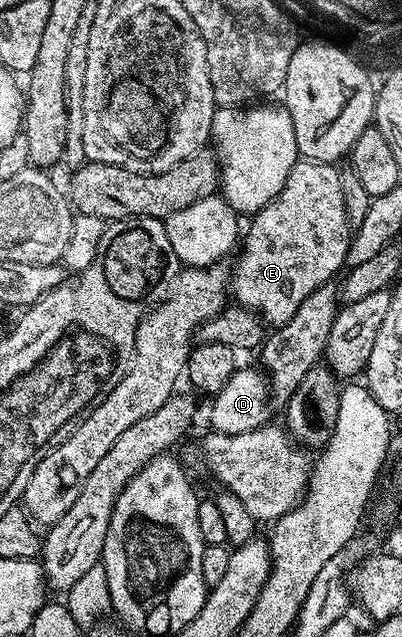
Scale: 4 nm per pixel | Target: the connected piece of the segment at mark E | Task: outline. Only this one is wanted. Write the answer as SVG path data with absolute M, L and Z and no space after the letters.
M298 160L290 168L290 176L286 176L282 192L266 208L251 215L249 222L252 223L247 223L236 270L234 266L230 274L230 294L245 309L257 311L269 327L277 328L291 320L298 306L315 289L333 281L347 260L350 225L342 198L340 170L331 162Z

